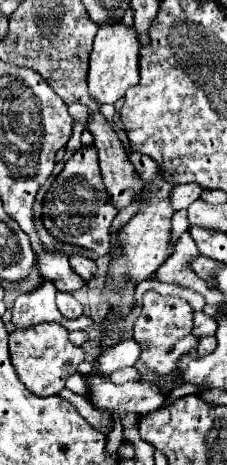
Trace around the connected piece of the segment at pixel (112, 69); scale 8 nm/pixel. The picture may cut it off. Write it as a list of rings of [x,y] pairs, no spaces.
[[[124,22],[100,24],[98,34],[94,38],[94,48],[90,52],[90,72],[88,72],[88,92],[100,104],[114,104],[118,98],[124,96],[126,88],[138,84],[140,76],[140,48],[138,34],[132,26]]]

